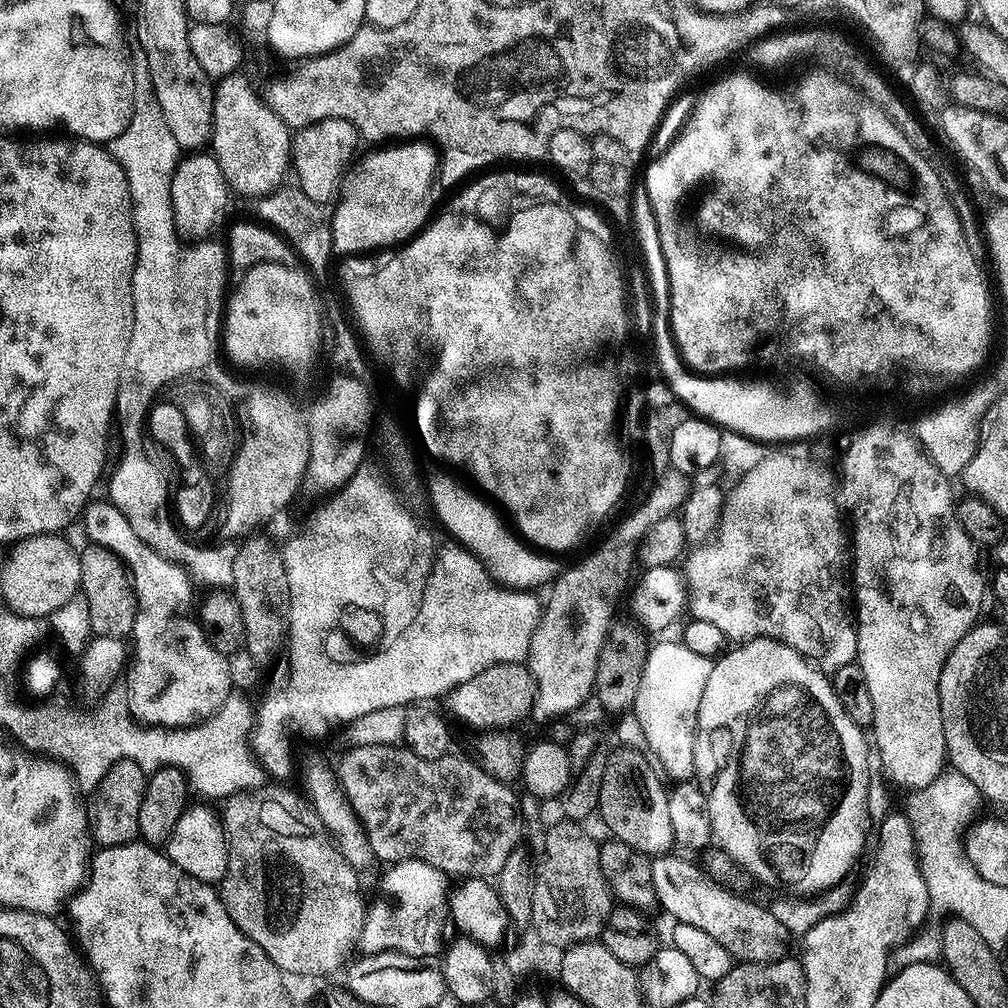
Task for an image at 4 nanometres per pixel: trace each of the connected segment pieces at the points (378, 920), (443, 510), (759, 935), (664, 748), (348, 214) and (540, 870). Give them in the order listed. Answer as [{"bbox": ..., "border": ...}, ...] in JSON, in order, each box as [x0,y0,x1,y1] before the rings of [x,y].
[{"bbox":[359,860,449,957],"border":[[[403,860],[387,871],[380,880],[380,897],[373,904],[371,901],[364,913],[359,951],[370,956],[379,952],[401,952],[404,956],[439,957],[445,943],[444,920],[446,924],[449,919],[449,877],[417,860]]]},{"bbox":[426,472,558,590],"border":[[[432,472],[429,476],[427,474],[426,491],[431,511],[439,525],[456,540],[456,543],[480,559],[484,569],[491,574],[497,584],[517,590],[540,590],[536,588],[543,589],[556,579],[558,567],[556,568],[555,562],[552,561],[555,559],[529,547],[509,527],[505,517],[479,491],[471,492],[462,481],[455,480],[448,472]]]},{"bbox":[652,854,790,964],"border":[[[665,854],[652,860],[652,877],[659,907],[665,908],[678,924],[698,926],[721,946],[730,950],[733,961],[769,964],[789,955],[790,935],[763,904],[755,904],[747,895],[732,893],[708,877],[699,863],[691,864],[677,854]]]},{"bbox":[631,639,713,781],"border":[[[679,639],[653,643],[648,649],[642,682],[638,682],[638,698],[634,698],[631,711],[642,726],[647,749],[656,754],[658,764],[660,759],[659,767],[669,781],[691,781],[695,777],[694,742],[698,706],[702,706],[702,690],[706,690],[713,663],[713,657],[686,650]]]},{"bbox":[330,142,438,253],"border":[[[396,142],[391,146],[377,148],[380,148],[377,152],[364,157],[361,155],[349,167],[338,189],[336,209],[330,212],[335,229],[333,246],[337,253],[372,252],[375,248],[388,248],[391,244],[400,246],[411,240],[429,223],[428,203],[432,200],[432,187],[436,188],[438,184],[437,149],[428,142]]]},{"bbox":[531,822,614,949],"border":[[[561,822],[544,836],[544,857],[534,868],[531,931],[544,945],[565,949],[572,944],[596,940],[612,913],[614,897],[602,874],[600,844],[579,823]]]}]

